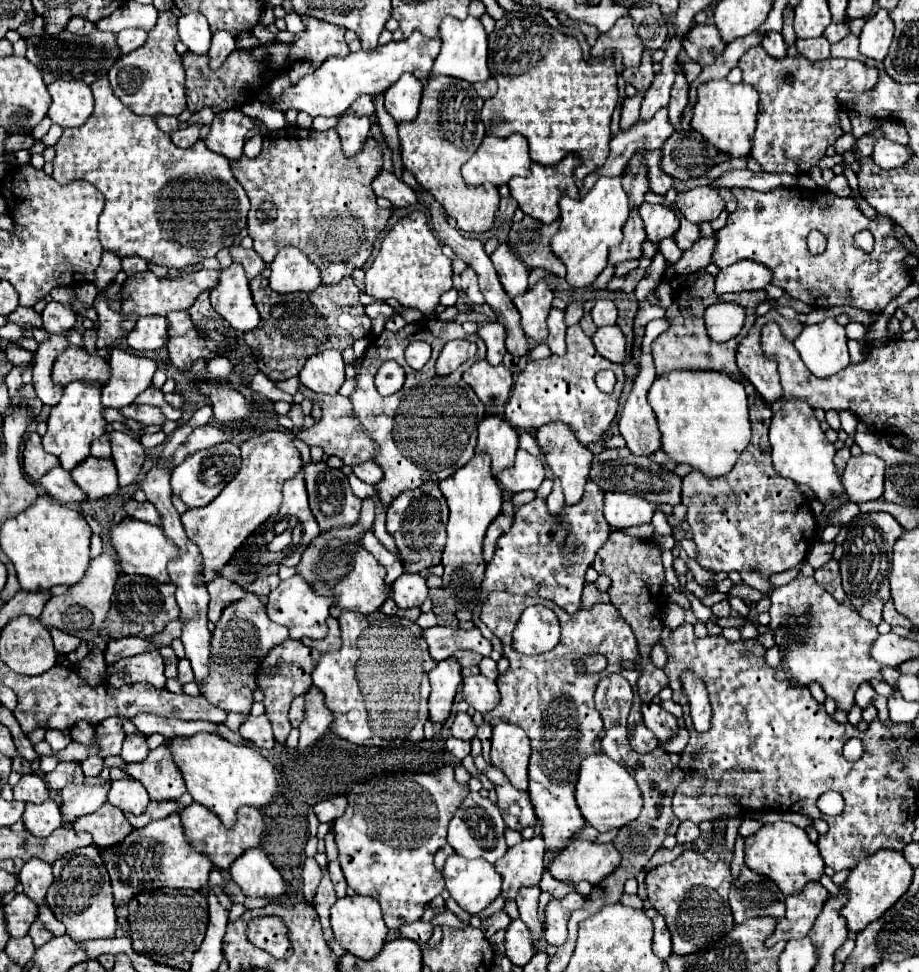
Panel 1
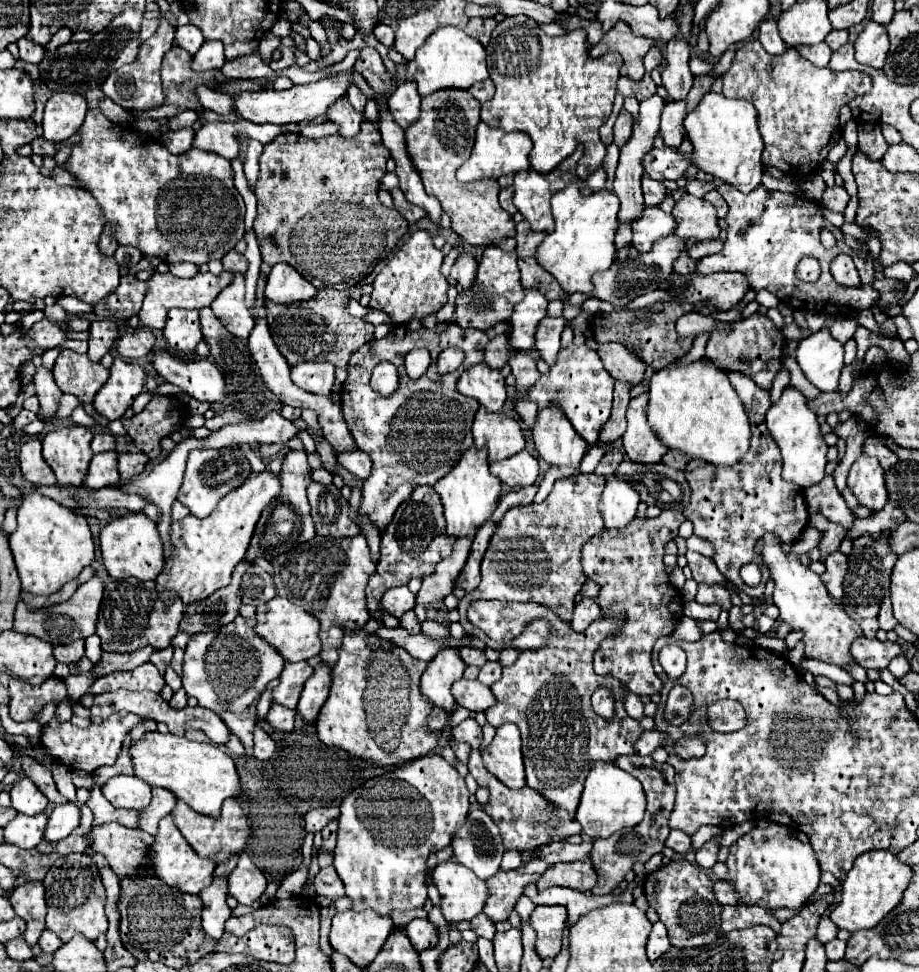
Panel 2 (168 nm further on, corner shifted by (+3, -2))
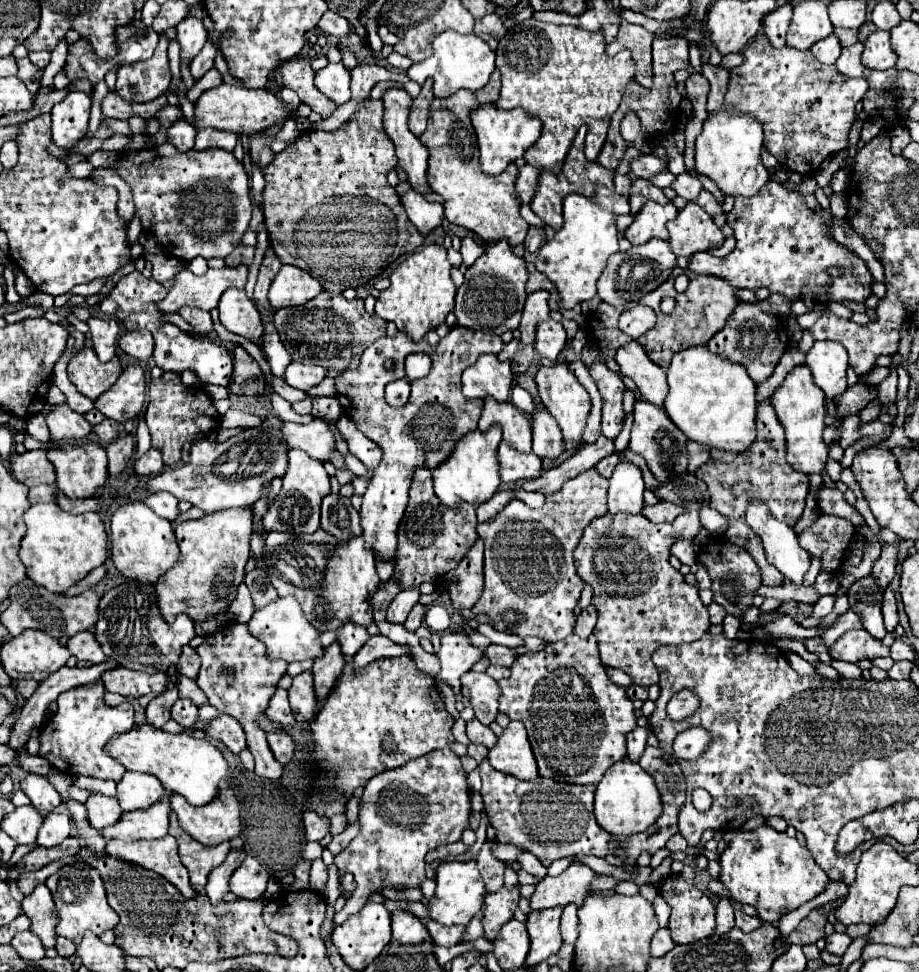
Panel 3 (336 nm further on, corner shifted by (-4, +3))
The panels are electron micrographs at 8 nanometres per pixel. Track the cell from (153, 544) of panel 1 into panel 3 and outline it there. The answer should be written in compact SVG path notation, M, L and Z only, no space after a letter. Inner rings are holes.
M130 501L122 507L118 507L112 515L112 521L110 521L110 553L112 553L112 561L114 561L116 569L126 579L136 579L138 583L156 583L158 577L162 577L178 559L178 543L174 537L172 523L158 517L156 513L152 513L152 509L148 505L144 505L142 501Z

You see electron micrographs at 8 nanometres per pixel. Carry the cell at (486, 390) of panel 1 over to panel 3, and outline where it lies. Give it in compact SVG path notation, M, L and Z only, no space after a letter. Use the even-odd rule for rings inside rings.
M480 355L474 365L462 373L462 393L468 399L484 399L492 395L496 401L506 401L512 391L510 362L498 361L496 355Z

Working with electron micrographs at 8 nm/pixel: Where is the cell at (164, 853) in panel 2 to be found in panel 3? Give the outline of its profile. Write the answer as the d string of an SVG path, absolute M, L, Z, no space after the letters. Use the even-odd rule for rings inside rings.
M170 811L170 829L168 829L168 833L174 835L176 841L178 841L178 855L180 855L182 865L190 873L190 885L198 893L204 891L208 873L226 859L226 855L230 851L230 843L224 841L216 847L204 847L202 843L192 839L188 833L184 833L184 829L178 825L178 819L176 819L174 811Z

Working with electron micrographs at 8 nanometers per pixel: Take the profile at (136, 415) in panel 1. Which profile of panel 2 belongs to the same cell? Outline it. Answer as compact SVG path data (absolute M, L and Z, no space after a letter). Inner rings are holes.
M155 396L143 412L127 418L123 416L121 422L127 428L129 436L148 458L157 458L161 453L161 438L169 436L175 426L181 424L187 406L177 402L173 396Z

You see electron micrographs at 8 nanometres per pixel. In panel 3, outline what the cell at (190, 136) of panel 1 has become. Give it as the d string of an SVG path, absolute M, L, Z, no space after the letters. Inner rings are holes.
M178 119L168 131L168 143L172 143L178 151L190 151L194 147L194 137L196 137L196 129L186 121L186 119Z

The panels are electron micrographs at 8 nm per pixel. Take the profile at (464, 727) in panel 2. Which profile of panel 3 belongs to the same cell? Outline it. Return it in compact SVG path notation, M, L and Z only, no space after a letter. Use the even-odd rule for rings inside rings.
M472 719L470 723L468 723L468 737L470 737L470 741L472 743L476 743L476 745L484 745L484 747L494 747L494 743L496 743L496 735L492 733L492 729L490 727L486 727L486 725L482 725L478 719Z

